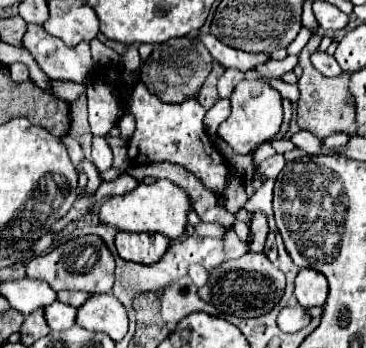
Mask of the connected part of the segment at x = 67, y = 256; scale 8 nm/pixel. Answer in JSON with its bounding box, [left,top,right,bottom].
[26,236,114,294]

